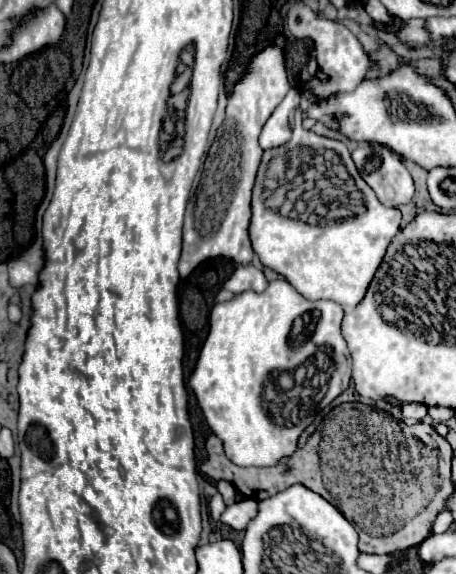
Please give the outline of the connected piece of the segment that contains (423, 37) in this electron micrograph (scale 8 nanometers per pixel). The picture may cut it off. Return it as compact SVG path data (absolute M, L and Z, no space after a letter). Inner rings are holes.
M411 19L407 21L407 27L397 33L401 41L415 41L415 43L431 43L429 35L423 27L423 19Z

